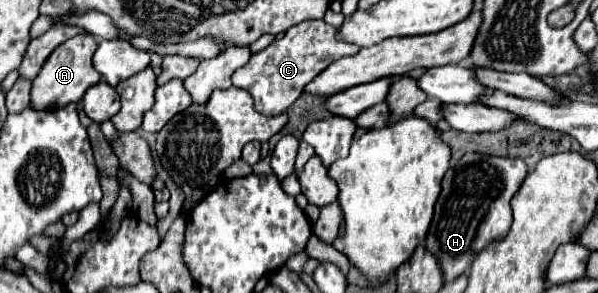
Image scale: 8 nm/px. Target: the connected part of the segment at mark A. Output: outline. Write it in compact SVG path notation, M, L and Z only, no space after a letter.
M77 35L65 43L61 43L43 63L39 75L33 79L31 87L31 107L35 111L43 111L43 107L63 107L63 103L81 101L83 93L101 81L101 75L95 71L91 57L95 53L97 39L93 35Z

